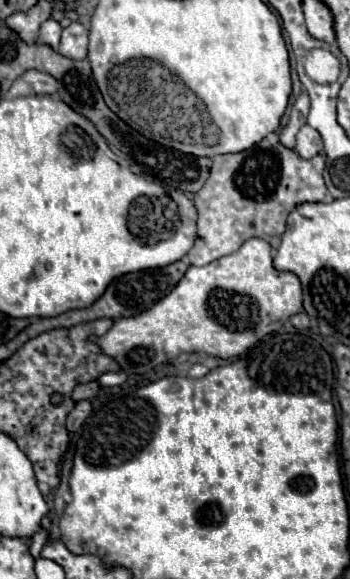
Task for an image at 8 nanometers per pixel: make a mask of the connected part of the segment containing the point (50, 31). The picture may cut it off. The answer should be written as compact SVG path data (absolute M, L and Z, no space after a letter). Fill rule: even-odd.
M49 18L47 22L43 22L41 30L39 30L39 44L49 44L53 50L57 50L59 46L59 38L61 38L61 24L53 18Z

